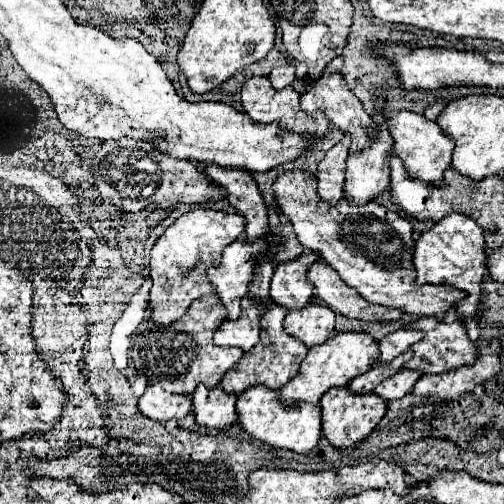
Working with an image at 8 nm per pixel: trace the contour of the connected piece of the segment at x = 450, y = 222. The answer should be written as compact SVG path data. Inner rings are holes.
M450 214L442 218L434 228L422 232L416 240L414 248L414 268L418 284L448 284L462 292L466 298L458 302L456 310L464 318L480 314L480 298L482 298L482 282L486 276L486 250L484 250L484 234L482 228L466 214Z

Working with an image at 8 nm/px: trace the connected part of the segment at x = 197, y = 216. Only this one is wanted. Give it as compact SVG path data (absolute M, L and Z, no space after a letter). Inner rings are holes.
M194 208L168 226L150 252L150 278L154 284L150 290L152 322L172 324L196 298L214 294L212 284L208 284L208 278L204 276L204 268L218 264L224 246L234 242L242 232L244 218L240 214L226 214L208 208Z

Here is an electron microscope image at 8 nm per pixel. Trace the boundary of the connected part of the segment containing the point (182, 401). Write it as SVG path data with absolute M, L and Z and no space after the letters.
M159 384L146 388L142 398L138 400L138 410L156 422L166 422L170 418L180 420L192 408L192 400L188 394L175 394L162 390Z

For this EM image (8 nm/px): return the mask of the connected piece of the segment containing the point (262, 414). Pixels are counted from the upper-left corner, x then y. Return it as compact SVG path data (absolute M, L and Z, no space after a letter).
M264 386L248 388L242 394L238 394L236 416L238 416L238 424L252 438L262 440L264 444L274 446L274 448L284 448L284 450L292 450L292 452L310 452L322 436L318 404L284 406L278 398L278 390L270 390Z

